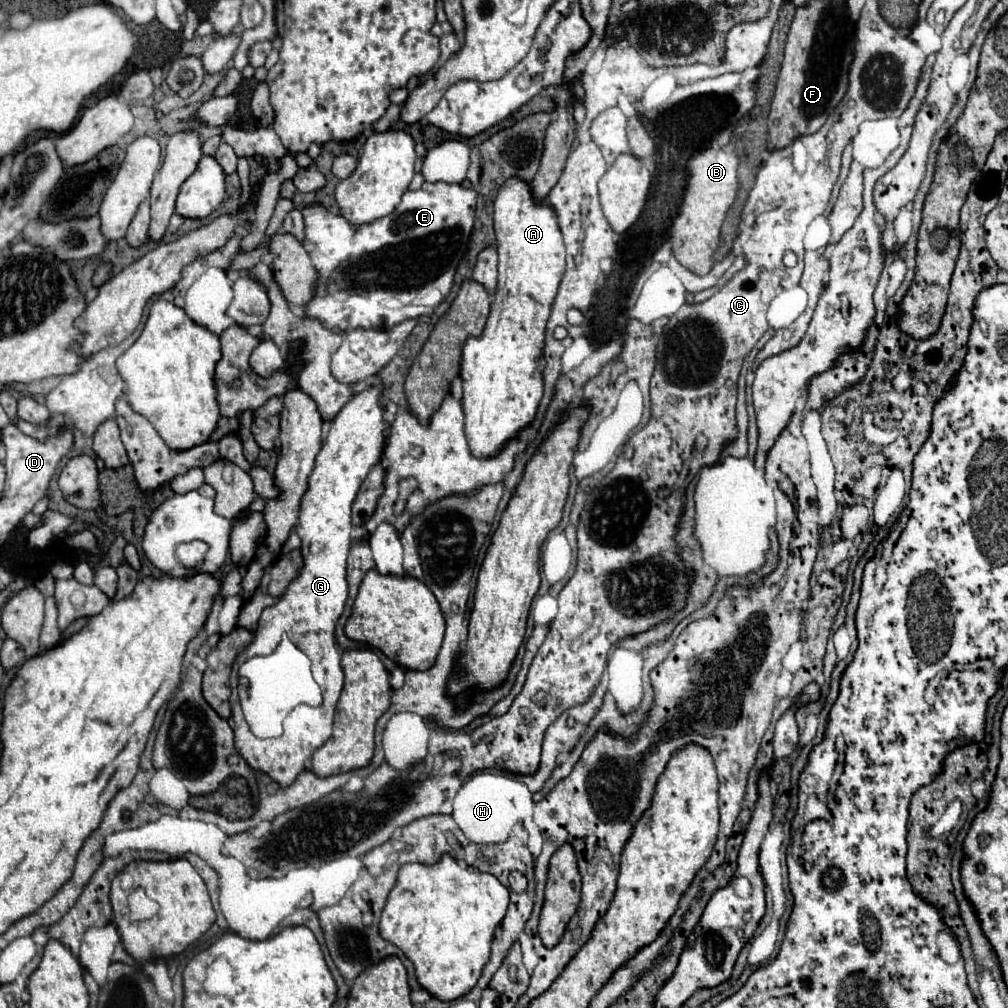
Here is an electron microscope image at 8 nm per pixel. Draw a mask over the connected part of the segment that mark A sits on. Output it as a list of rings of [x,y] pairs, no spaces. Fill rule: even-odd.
[[[511,178],[511,180],[505,182],[505,186],[499,190],[499,194],[497,194],[497,198],[495,198],[495,236],[497,236],[497,252],[499,252],[499,284],[497,284],[497,290],[495,290],[495,296],[493,296],[491,314],[489,314],[489,318],[487,318],[487,324],[485,324],[483,334],[481,334],[479,338],[469,338],[469,340],[467,340],[467,344],[465,344],[465,348],[463,348],[463,362],[461,362],[465,436],[467,436],[471,454],[477,456],[477,458],[495,458],[495,456],[507,446],[509,440],[517,438],[519,432],[535,420],[535,414],[537,414],[537,408],[539,408],[539,402],[541,402],[541,396],[543,396],[543,378],[541,378],[541,372],[543,372],[545,362],[543,362],[543,358],[541,358],[541,352],[543,352],[545,324],[547,324],[547,318],[549,318],[549,312],[551,312],[551,304],[553,304],[553,300],[555,300],[555,296],[557,296],[561,276],[563,276],[563,272],[565,272],[565,244],[563,244],[561,230],[559,230],[559,226],[557,226],[555,212],[553,212],[553,208],[549,206],[549,202],[537,202],[537,200],[531,196],[529,184]]]

